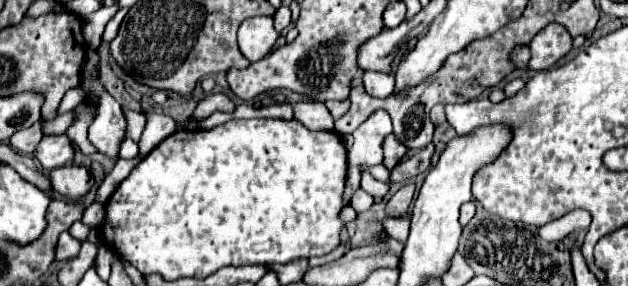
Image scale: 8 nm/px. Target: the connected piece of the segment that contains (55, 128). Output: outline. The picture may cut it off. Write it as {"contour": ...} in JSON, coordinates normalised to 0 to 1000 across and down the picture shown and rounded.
{"contour":[[[113,392],[94,399],[84,427],[72,427],[68,434],[68,448],[65,448],[68,455],[68,476],[75,476],[75,469],[104,469],[110,427],[116,427],[116,399]]]}

